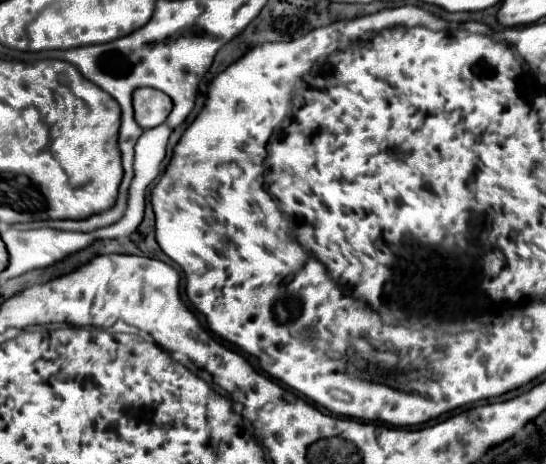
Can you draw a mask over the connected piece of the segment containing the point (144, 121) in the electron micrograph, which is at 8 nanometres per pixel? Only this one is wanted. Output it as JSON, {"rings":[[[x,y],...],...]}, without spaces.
{"rings":[[[137,88],[133,92],[133,108],[137,124],[147,130],[163,124],[173,110],[173,102],[167,94],[155,88]]]}

